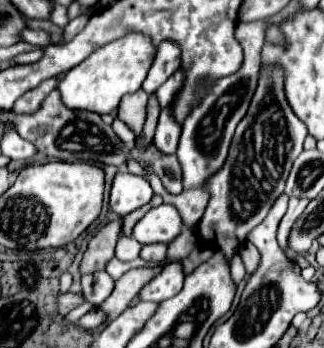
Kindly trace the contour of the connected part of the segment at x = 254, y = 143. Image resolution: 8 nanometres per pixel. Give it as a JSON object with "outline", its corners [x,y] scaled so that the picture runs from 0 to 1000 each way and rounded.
{"outline":[[[812,193],[769,319],[731,359],[701,463],[688,486],[633,526],[651,555],[651,578],[608,647],[620,698],[670,704],[670,716],[701,739],[756,698],[769,664],[818,629],[843,578],[873,555],[892,486],[935,434],[941,394],[941,353],[910,336],[880,290],[867,198]]]}

